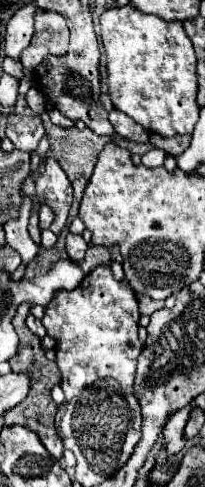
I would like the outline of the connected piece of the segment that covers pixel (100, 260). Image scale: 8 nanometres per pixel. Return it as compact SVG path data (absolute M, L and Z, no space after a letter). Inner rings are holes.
M90 245L88 251L86 251L86 259L82 259L78 265L80 265L80 269L84 271L84 275L88 275L88 273L92 273L96 267L100 267L100 265L106 265L106 267L108 267L110 263L112 263L112 259L110 259L108 249Z

